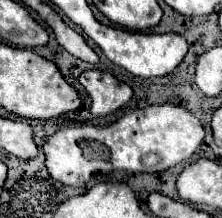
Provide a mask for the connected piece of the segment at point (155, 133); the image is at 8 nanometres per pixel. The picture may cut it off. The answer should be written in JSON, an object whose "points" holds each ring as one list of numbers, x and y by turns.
{"points":[[150,105,146,109,136,109,120,117,118,121,94,127,66,127,58,129,44,145,46,167,52,179,62,185,82,187,96,173,110,173,116,169,132,173,158,173,166,171,178,163,188,161,204,139,204,129,200,121,186,109,176,105]]}

